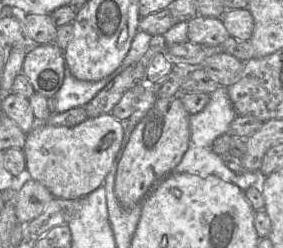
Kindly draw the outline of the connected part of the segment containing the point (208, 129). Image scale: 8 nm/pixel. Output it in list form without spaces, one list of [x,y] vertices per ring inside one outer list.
[[[219,87],[210,95],[210,100],[205,108],[195,114],[190,115],[190,142],[180,163],[169,173],[163,175],[147,191],[147,197],[151,195],[159,185],[170,176],[179,173],[190,173],[202,177],[216,176],[223,181],[233,183],[245,191],[250,186],[259,183],[259,178],[255,172],[243,171],[234,172],[229,169],[221,159],[221,156],[212,151],[213,141],[223,134],[228,134],[231,122],[236,118],[237,113],[228,95],[227,87]]]

